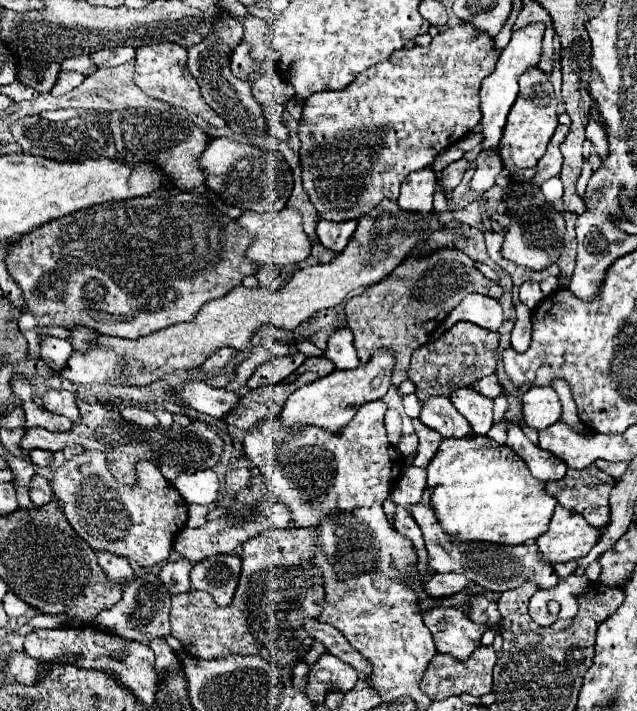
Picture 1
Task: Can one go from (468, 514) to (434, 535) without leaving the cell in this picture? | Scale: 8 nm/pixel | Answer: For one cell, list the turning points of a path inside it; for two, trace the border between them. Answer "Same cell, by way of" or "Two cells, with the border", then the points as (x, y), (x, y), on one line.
Two cells, with the border (426, 500), (433, 508), (436, 520), (443, 528), (443, 531), (446, 531), (451, 541), (454, 541), (456, 544), (482, 541), (515, 546), (536, 542)

